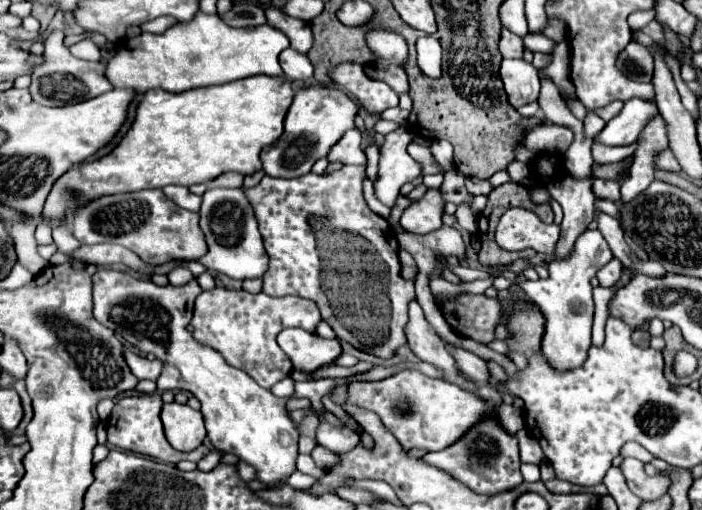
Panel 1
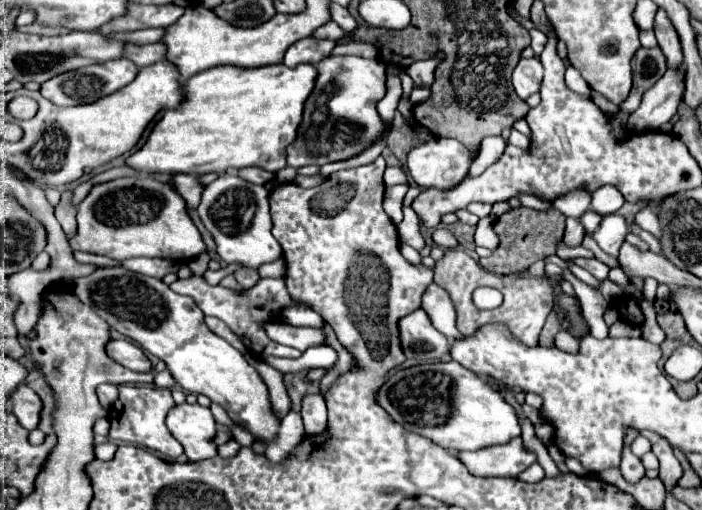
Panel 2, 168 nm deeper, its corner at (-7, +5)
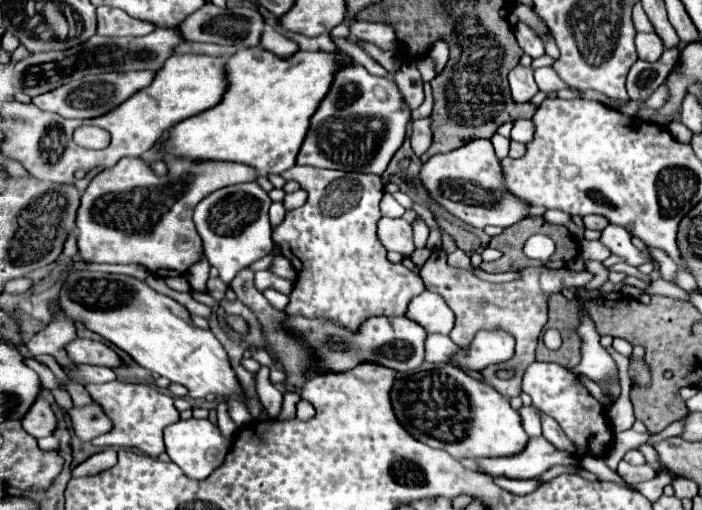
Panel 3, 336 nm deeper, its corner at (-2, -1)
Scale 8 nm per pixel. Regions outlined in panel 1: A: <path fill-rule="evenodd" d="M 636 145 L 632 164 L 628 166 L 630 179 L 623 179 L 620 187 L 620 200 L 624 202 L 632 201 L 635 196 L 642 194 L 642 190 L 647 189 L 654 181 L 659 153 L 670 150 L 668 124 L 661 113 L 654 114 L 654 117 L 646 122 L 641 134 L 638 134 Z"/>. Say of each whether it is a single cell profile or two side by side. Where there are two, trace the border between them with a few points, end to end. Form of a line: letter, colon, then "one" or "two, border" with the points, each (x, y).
A: one

